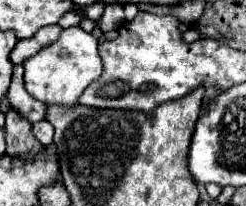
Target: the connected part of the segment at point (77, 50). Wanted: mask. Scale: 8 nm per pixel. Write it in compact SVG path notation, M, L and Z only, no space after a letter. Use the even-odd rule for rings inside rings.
M82 27L62 29L60 37L24 61L26 91L46 105L76 105L82 91L102 73L98 41Z

